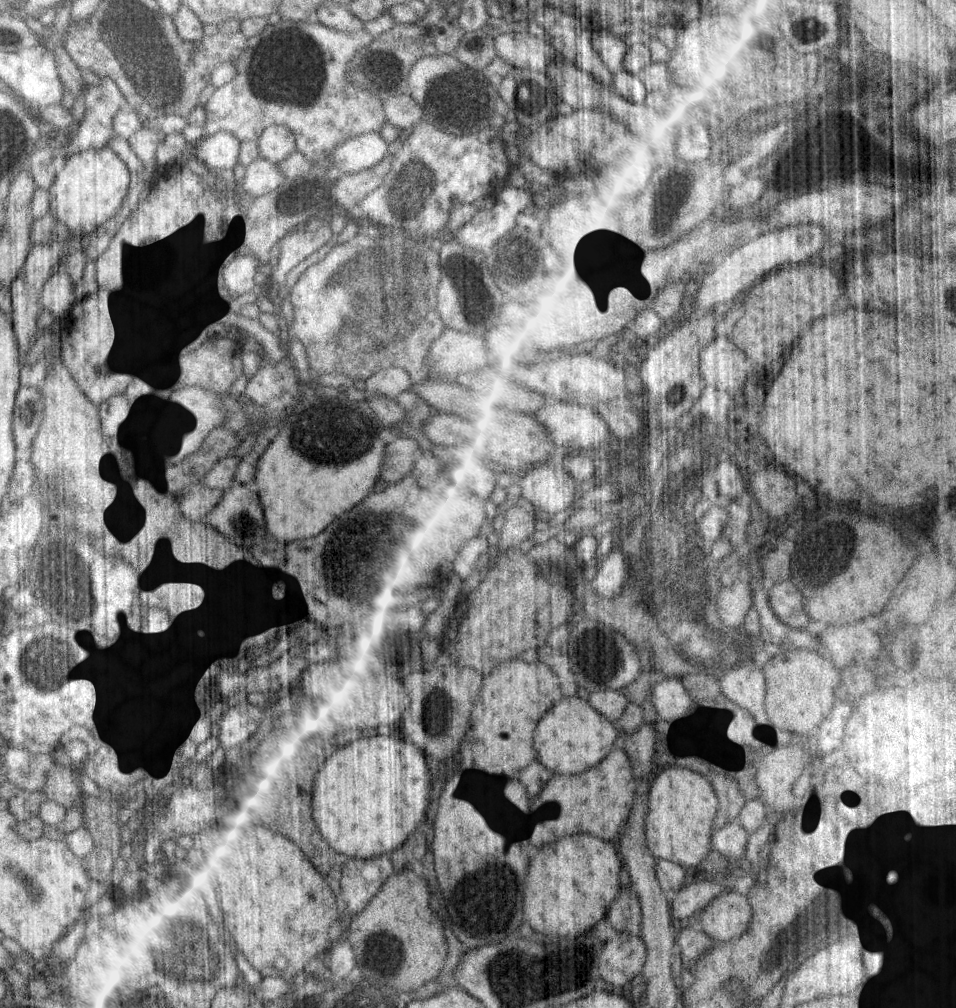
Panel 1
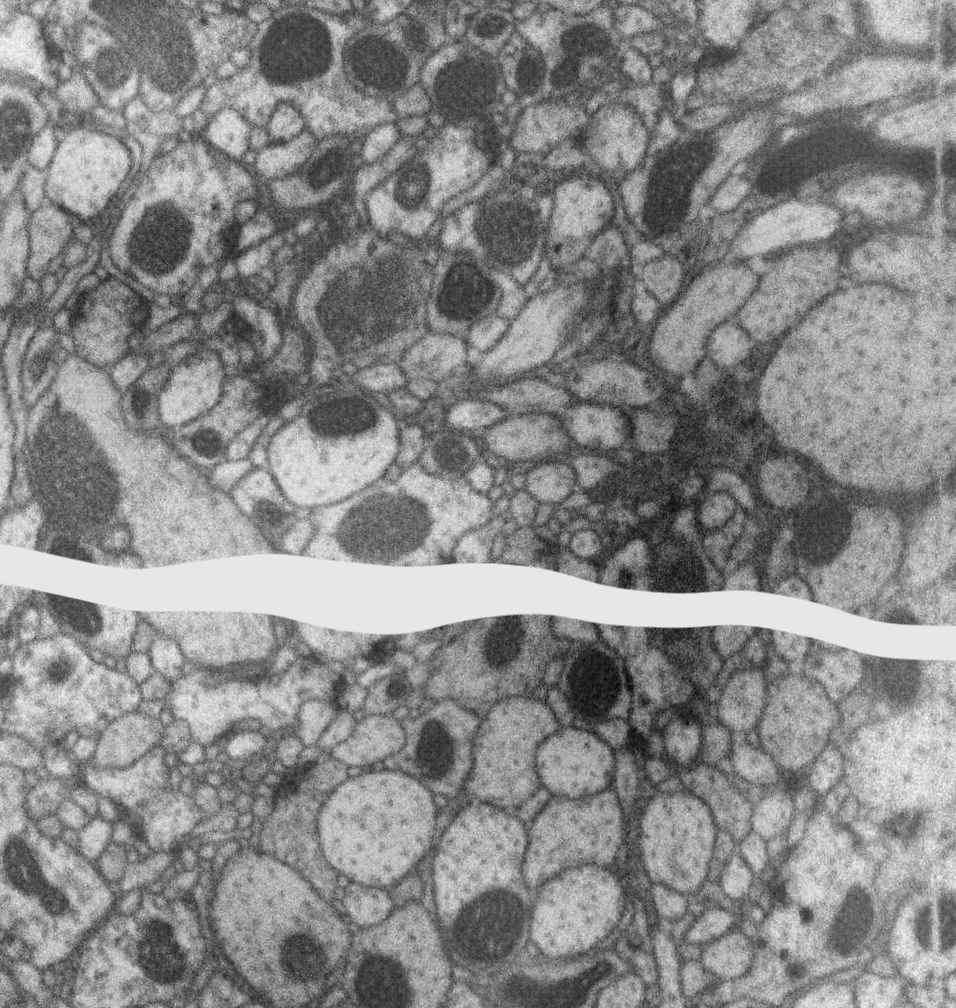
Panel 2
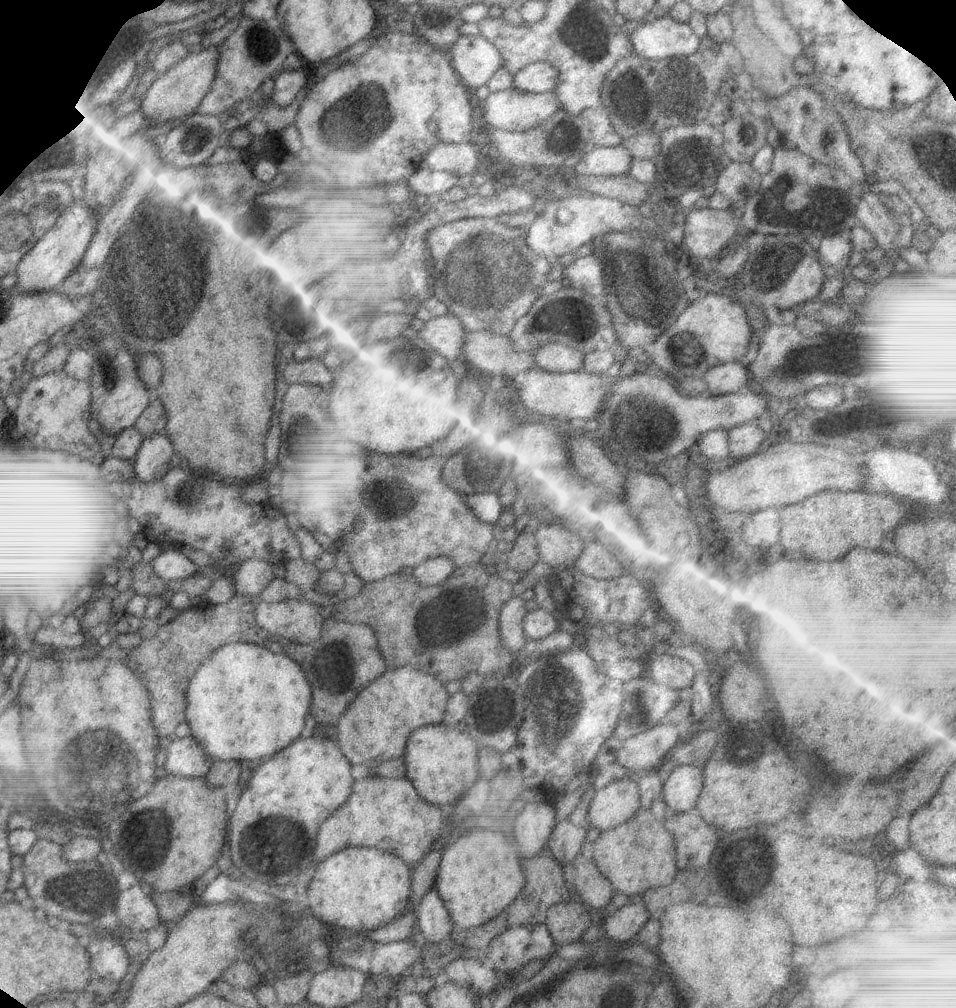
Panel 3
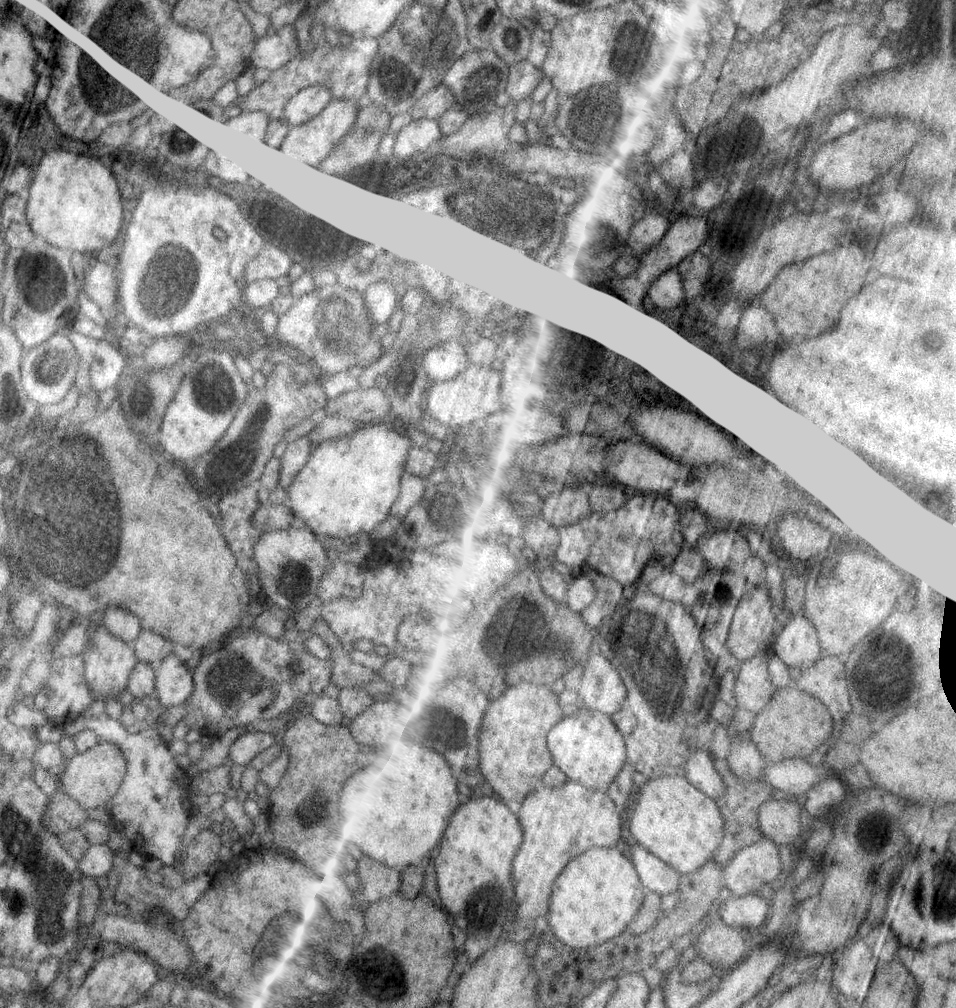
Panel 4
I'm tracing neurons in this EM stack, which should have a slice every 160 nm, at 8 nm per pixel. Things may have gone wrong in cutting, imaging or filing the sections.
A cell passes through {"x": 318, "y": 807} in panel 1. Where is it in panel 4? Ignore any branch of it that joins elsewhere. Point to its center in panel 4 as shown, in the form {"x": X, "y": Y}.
{"x": 396, "y": 800}

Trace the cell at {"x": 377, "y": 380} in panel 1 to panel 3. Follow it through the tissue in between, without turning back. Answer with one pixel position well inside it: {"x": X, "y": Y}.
{"x": 444, "y": 335}

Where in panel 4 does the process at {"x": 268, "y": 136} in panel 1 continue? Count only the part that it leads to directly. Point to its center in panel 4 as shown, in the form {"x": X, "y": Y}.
{"x": 309, "y": 102}

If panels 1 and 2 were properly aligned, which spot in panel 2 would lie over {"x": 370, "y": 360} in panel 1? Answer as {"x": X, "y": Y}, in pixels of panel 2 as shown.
{"x": 374, "y": 350}

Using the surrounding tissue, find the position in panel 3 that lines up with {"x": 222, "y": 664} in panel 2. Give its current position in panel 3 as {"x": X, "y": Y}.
{"x": 199, "y": 475}

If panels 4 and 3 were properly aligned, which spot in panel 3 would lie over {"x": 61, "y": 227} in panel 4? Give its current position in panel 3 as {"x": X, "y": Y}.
{"x": 299, "y": 28}

